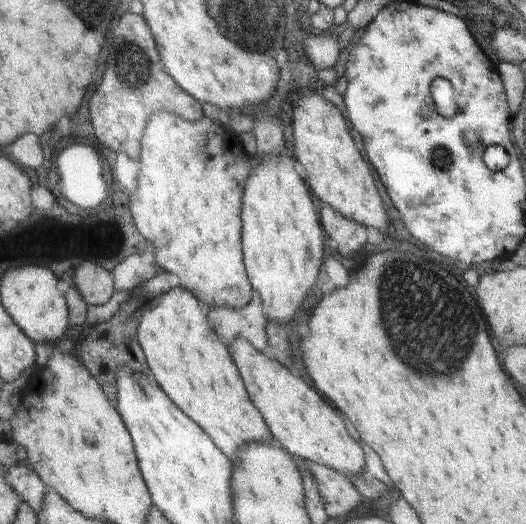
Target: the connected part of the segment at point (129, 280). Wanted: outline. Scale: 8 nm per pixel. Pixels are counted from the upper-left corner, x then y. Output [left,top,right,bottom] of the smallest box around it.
[113,255,163,292]

